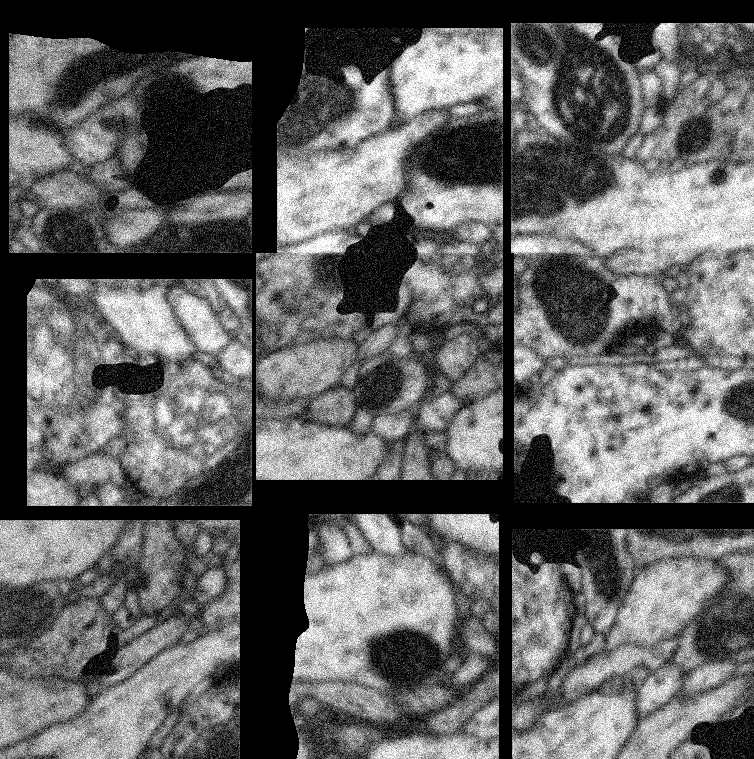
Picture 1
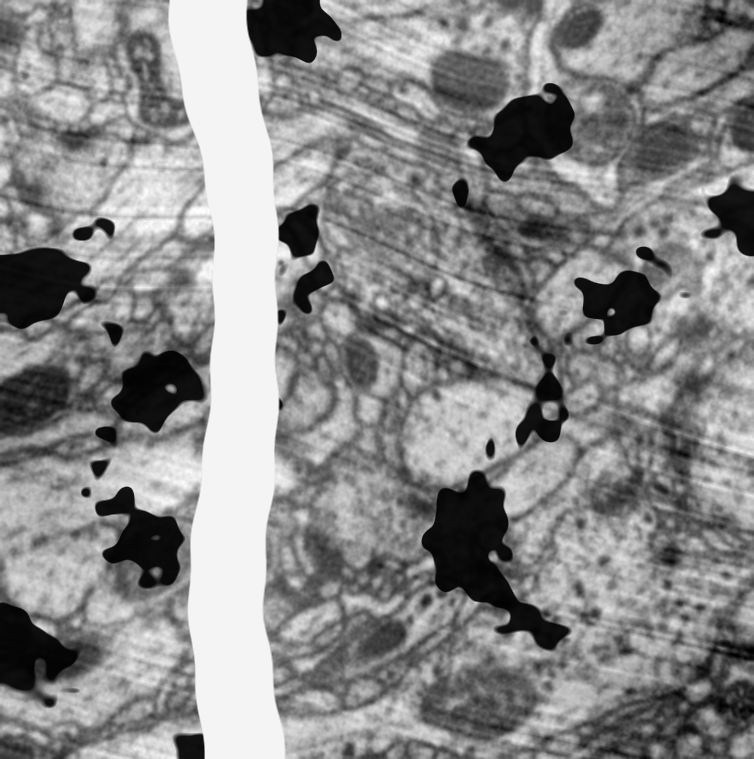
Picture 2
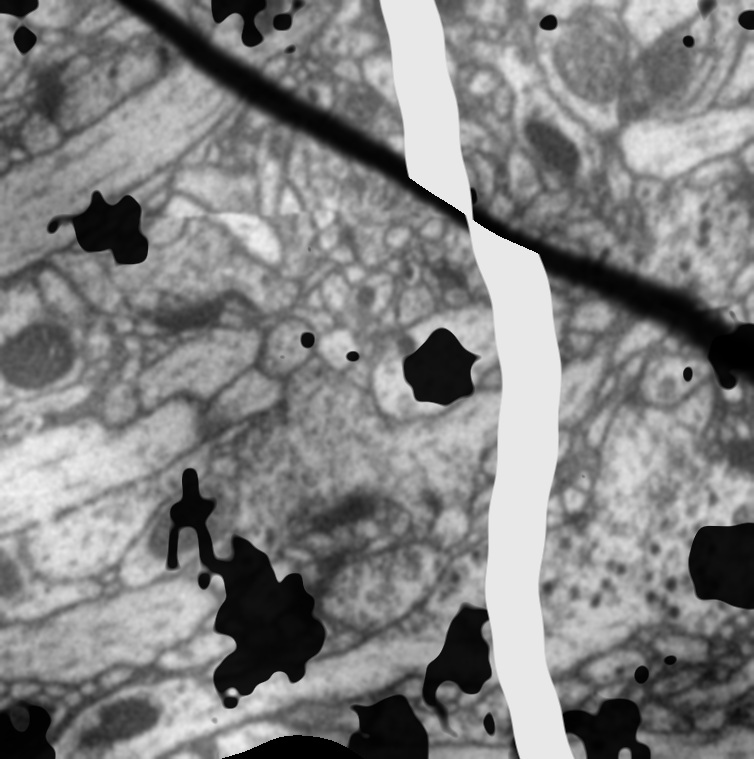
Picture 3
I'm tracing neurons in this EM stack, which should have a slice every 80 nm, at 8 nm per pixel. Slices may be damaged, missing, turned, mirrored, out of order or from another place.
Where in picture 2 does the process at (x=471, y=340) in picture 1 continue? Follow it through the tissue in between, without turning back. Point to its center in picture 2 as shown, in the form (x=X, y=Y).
(x=419, y=365)

